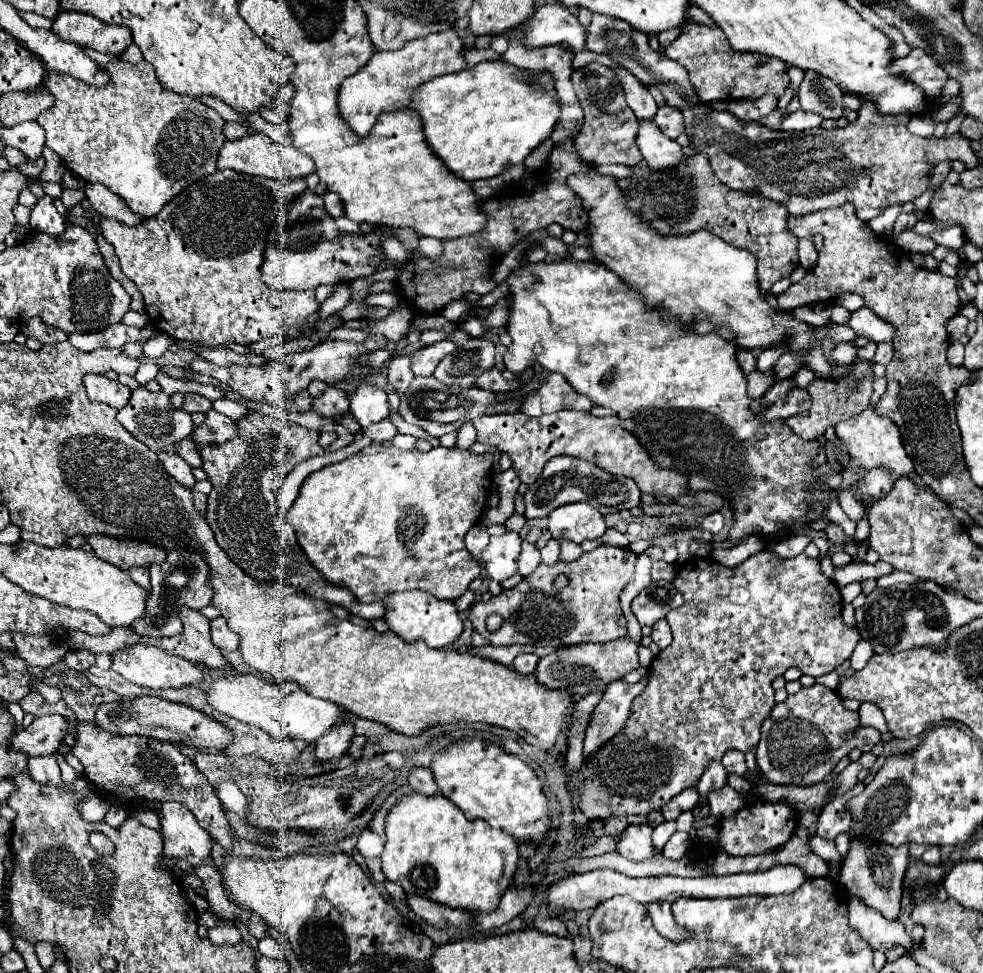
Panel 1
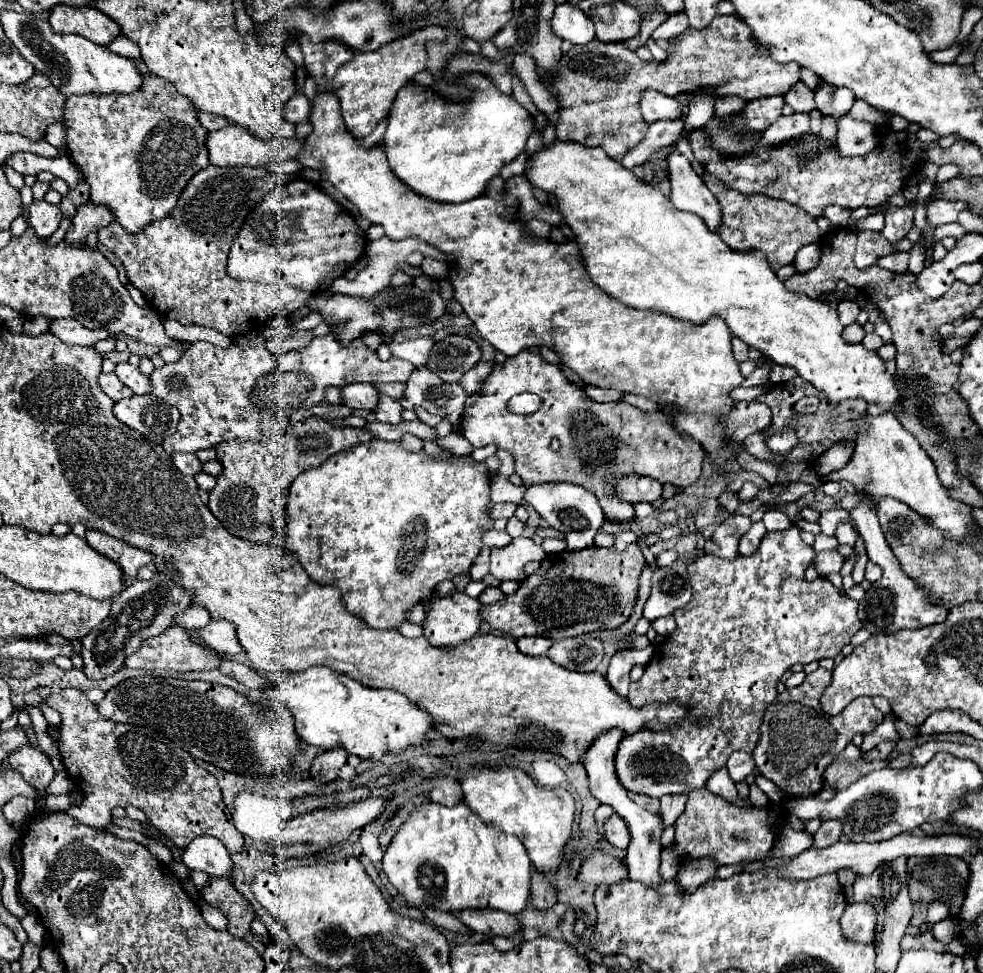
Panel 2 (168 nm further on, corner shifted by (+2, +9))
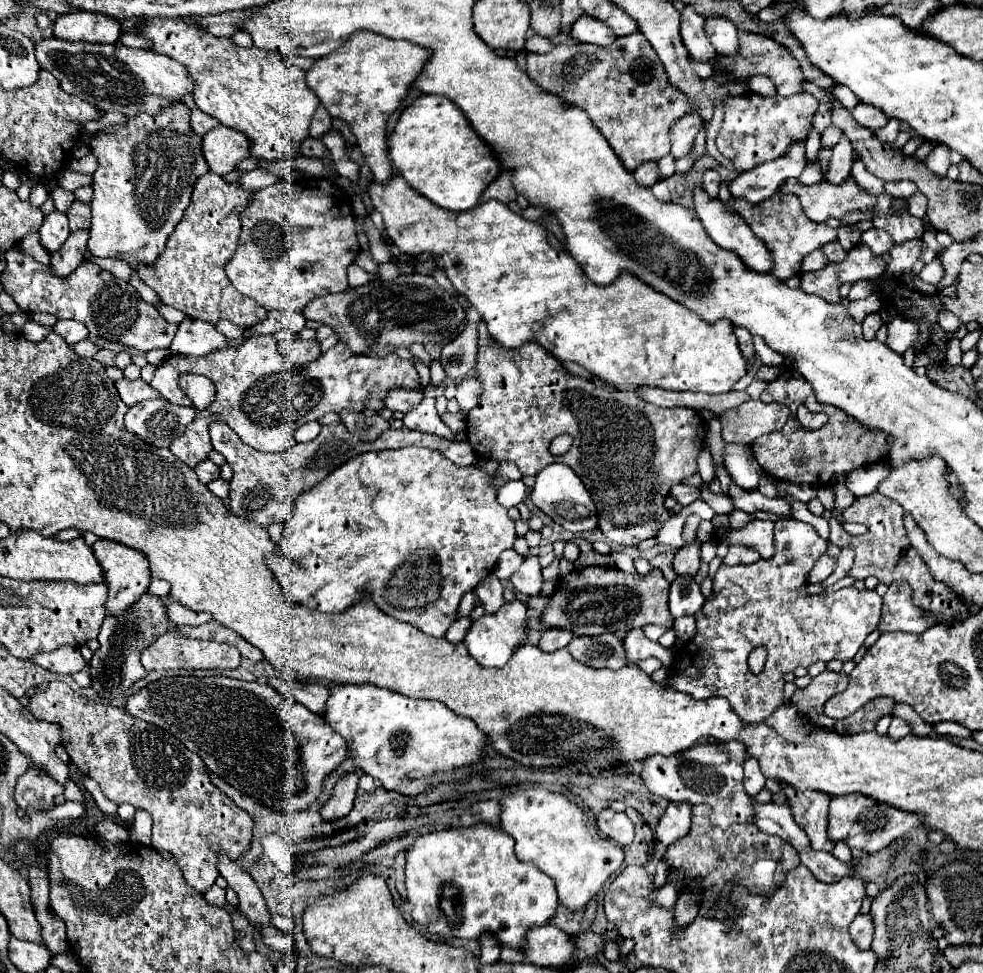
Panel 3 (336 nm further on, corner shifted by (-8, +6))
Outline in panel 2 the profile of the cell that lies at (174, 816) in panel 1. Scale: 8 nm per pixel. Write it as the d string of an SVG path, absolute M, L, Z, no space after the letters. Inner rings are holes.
M197 836L183 852L183 862L187 868L201 870L211 876L229 876L231 858L221 840L211 836Z

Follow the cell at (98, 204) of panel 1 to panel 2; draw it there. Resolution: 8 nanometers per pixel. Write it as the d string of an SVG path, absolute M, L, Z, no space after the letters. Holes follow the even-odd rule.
M89 200L79 206L77 214L73 216L71 230L67 232L67 242L85 242L87 234L91 230L99 230L103 226L109 226L113 222L113 210L101 204L91 204Z

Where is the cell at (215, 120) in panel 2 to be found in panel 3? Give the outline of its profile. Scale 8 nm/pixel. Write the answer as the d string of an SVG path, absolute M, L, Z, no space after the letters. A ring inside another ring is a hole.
M191 109L191 119L189 119L189 125L191 129L197 133L197 135L205 135L205 131L211 131L213 127L217 127L217 119L205 115L203 111L199 109Z

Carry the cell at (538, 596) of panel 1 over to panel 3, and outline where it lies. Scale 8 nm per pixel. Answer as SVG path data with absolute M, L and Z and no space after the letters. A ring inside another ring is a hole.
M585 567L561 577L551 603L543 611L543 623L547 627L567 629L573 635L617 633L649 623L671 629L675 619L671 617L667 603L669 581L659 569L649 575L627 575L625 571L613 567Z

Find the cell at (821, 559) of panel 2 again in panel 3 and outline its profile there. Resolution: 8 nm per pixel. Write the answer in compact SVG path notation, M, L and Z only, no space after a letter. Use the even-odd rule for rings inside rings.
M823 555L823 557L815 563L813 571L809 573L809 583L821 583L827 575L831 575L833 569L835 569L835 559L829 557L829 555Z

